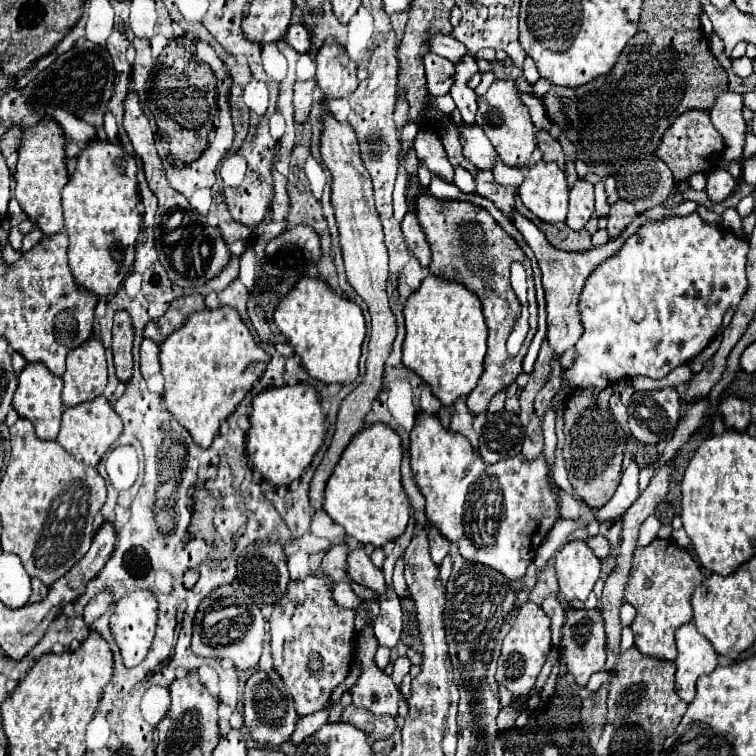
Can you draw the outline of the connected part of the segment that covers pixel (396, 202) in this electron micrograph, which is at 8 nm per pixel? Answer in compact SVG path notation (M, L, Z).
M404 171L398 175L393 190L393 215L394 218L401 222L408 212L406 204L406 185L408 185L408 173Z

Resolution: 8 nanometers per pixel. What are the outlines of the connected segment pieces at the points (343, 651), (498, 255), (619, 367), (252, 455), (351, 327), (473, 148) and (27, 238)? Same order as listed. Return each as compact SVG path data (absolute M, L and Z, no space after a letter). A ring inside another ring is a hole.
M320 571L310 573L300 581L290 581L284 599L274 605L270 617L274 669L284 679L284 685L288 687L300 717L316 713L324 707L332 691L348 677L354 659L354 611L344 609L334 601L332 587L334 581L330 581ZM310 655L320 657L320 671L308 669Z
M424 191L418 199L418 219L422 225L422 231L426 233L426 239L432 249L432 263L430 263L430 273L462 283L468 287L472 293L478 295L482 301L486 325L488 325L488 353L484 361L484 373L480 377L480 383L474 387L474 391L468 395L466 405L472 415L484 413L488 407L488 401L502 389L506 389L516 377L522 373L522 359L526 355L528 347L522 347L516 357L510 357L506 351L506 339L514 327L516 317L520 315L520 303L518 297L514 295L510 287L510 265L514 261L520 261L528 273L528 311L530 311L530 331L528 331L528 341L532 341L536 333L536 295L534 295L534 281L532 281L532 269L530 261L526 259L524 251L518 247L518 243L492 219L492 215L480 207L474 207L472 203L464 201L438 201L430 197L428 191Z
M698 213L688 217L668 217L664 221L648 221L624 247L606 259L588 279L580 297L580 317L584 333L576 343L578 359L566 369L568 385L556 397L564 401L568 389L594 387L596 395L624 377L646 375L650 379L666 377L674 367L692 361L708 347L716 335L728 307L738 307L746 293L746 255L748 243L732 235L724 227L706 225Z
M308 383L272 387L256 395L252 401L250 423L252 427L246 435L246 455L254 469L260 471L262 477L274 487L290 485L296 481L312 463L326 437L326 415L320 409L316 389Z
M302 277L290 291L280 297L274 309L274 323L288 343L300 355L306 371L324 383L352 383L358 377L358 361L364 341L362 309L346 297L340 297L318 277Z
M462 125L462 147L464 147L464 157L470 159L478 169L482 171L492 171L492 167L500 161L496 155L490 139L484 135L484 131L476 127Z
M32 229L28 235L24 235L24 239L22 239L22 249L20 249L20 251L22 251L22 253L30 251L42 237L44 237L44 235L42 235L38 229Z

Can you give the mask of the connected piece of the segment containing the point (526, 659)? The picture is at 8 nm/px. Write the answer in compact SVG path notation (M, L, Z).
M526 601L520 607L520 613L518 613L510 633L502 641L502 653L498 657L498 671L496 671L498 685L504 685L510 693L514 693L518 697L526 697L534 689L536 677L538 677L542 665L546 663L550 649L552 649L550 619L542 611L542 607L538 607L532 601Z

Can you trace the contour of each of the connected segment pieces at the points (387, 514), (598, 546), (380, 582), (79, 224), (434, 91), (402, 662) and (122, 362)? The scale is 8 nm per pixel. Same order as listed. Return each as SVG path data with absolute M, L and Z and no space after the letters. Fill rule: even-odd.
M374 423L366 429L362 429L352 443L346 447L344 455L340 457L332 477L328 479L326 493L324 493L324 509L332 517L334 523L342 525L346 535L354 537L366 547L382 547L388 541L394 541L406 531L406 525L410 521L410 501L406 497L406 491L402 487L402 475L400 475L400 465L402 465L402 439L400 435L390 429L384 423Z
M599 534L596 536L587 537L585 540L599 559L605 558L608 555L610 543L604 536Z
M358 547L358 549L352 549L348 551L348 557L346 557L346 573L348 577L362 585L362 587L368 587L376 593L382 593L386 583L384 583L384 575L382 575L382 569L374 567L366 549L364 547Z
M94 139L80 153L76 173L62 189L64 221L70 237L70 271L76 283L96 297L116 295L134 263L136 237L142 225L136 171L134 157L130 157L120 143Z
M432 53L426 55L424 65L426 65L426 79L428 79L430 95L438 97L438 95L450 93L454 65L448 59L444 59L440 55L432 55Z
M398 657L398 659L394 661L394 673L392 673L392 679L394 679L394 683L396 683L396 685L400 685L402 677L404 677L404 675L408 675L410 665L412 665L412 663L408 661L408 657Z
M120 311L114 317L114 329L112 329L112 353L114 353L114 367L116 367L116 377L122 383L128 383L132 377L132 341L134 341L134 331L132 331L132 321L128 313Z

